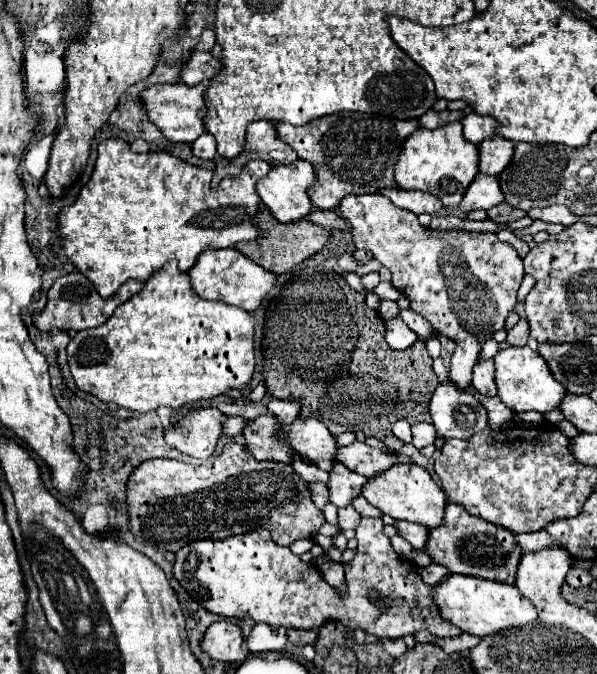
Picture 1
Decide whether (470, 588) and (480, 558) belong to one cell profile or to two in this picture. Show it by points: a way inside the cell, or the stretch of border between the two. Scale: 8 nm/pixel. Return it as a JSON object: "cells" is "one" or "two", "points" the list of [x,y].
{"cells":"two","points":[[452,573],[464,574],[465,576],[474,576],[476,579],[485,579],[495,581],[496,583],[515,585]]}

